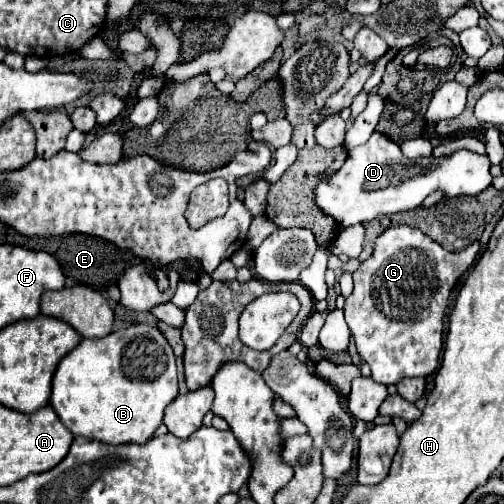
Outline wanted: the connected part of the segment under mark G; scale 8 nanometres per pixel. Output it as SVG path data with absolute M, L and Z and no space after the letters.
M396 226L396 228L386 228L384 234L378 236L376 246L374 246L374 254L362 262L362 266L354 272L354 292L346 298L344 304L344 316L346 322L352 330L352 336L356 340L356 350L360 354L360 358L372 368L372 380L380 382L380 384L398 384L402 378L418 378L418 376L430 376L432 372L436 372L438 364L440 364L440 352L444 348L444 314L448 308L448 298L454 290L454 286L458 284L458 280L470 270L470 266L474 264L476 256L480 252L480 242L472 242L470 246L466 246L460 252L448 252L446 248L442 248L438 242L434 242L432 238L428 238L424 232L420 232L418 228L410 228L410 226Z

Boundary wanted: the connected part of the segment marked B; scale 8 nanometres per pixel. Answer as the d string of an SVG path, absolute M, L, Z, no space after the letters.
M132 324L104 338L82 338L56 368L50 406L74 436L118 446L150 440L162 424L164 408L176 396L176 360L170 344L156 326Z

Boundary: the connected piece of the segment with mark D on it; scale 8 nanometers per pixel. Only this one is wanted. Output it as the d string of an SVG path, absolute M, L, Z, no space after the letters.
M374 132L370 140L348 152L344 166L316 186L316 204L322 212L336 218L340 226L364 224L380 216L408 212L422 206L432 192L442 192L446 198L476 196L492 184L488 156L470 150L458 150L442 158L422 158L418 162L402 156L400 146L388 136Z

